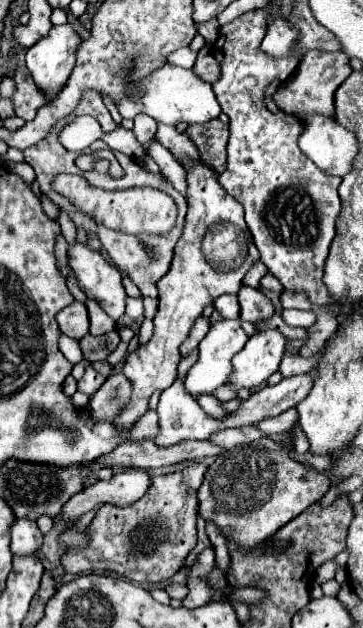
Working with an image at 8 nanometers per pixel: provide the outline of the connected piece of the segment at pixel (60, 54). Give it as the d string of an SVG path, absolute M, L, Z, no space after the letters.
M66 22L62 26L54 26L50 30L48 38L42 38L38 44L28 48L28 52L26 52L26 68L30 70L38 90L46 96L46 100L48 100L46 104L54 104L54 100L58 98L58 94L66 86L66 82L70 78L70 72L74 70L74 64L76 64L76 50L78 50L80 42L82 42L82 38L74 30L74 24Z

